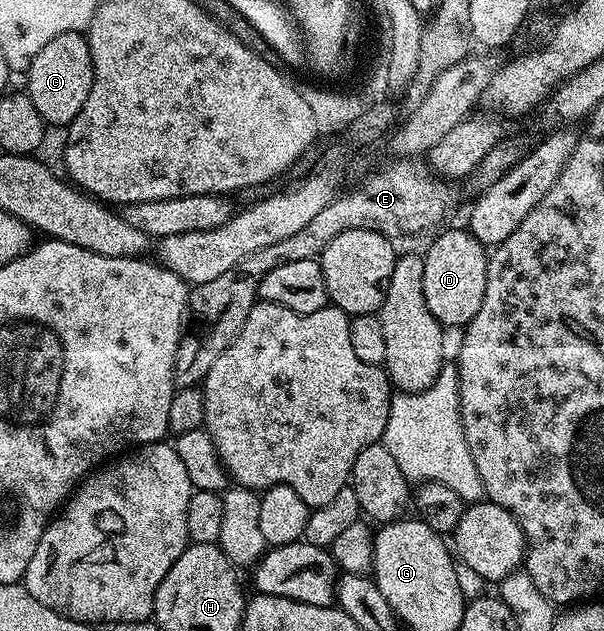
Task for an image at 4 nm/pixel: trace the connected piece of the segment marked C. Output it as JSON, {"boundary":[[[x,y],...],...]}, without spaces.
{"boundary":[[[65,32],[52,38],[52,42],[48,42],[48,46],[44,46],[44,50],[36,54],[36,58],[32,58],[24,79],[24,91],[43,121],[47,125],[68,126],[76,118],[76,114],[80,114],[84,102],[88,102],[88,94],[94,85],[89,39],[81,32]]]}

